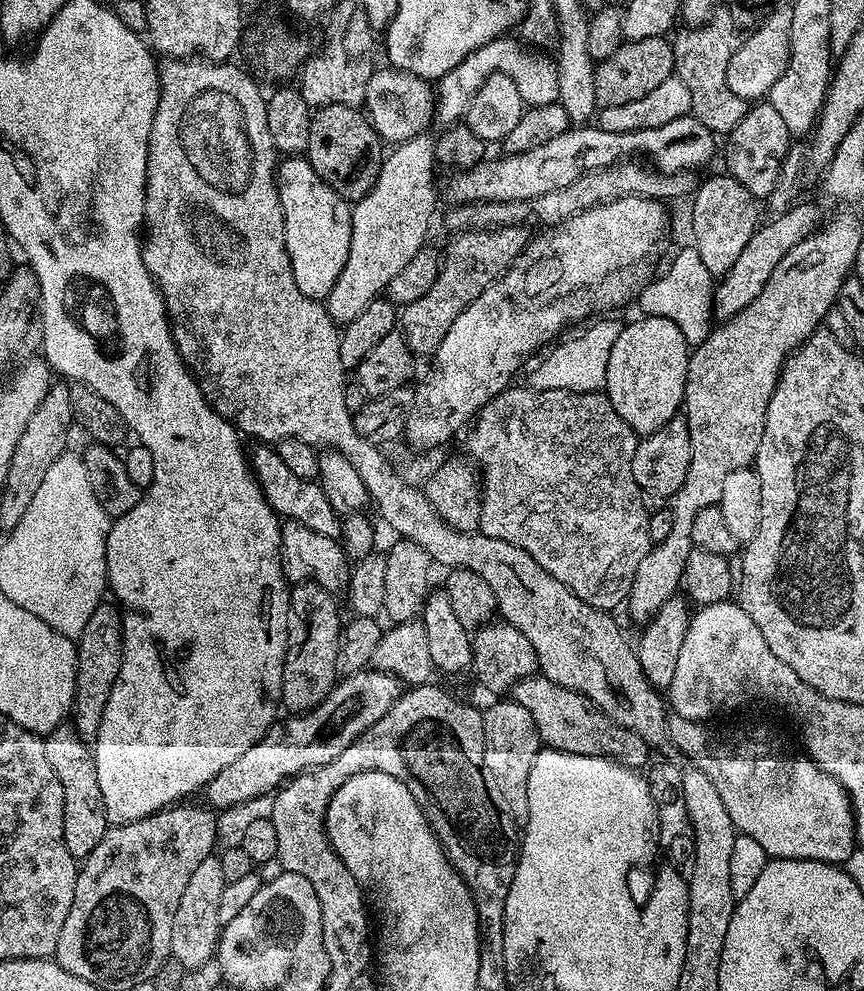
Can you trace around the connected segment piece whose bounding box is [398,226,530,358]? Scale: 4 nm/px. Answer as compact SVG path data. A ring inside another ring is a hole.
M524 226L515 228L469 228L466 232L457 232L451 238L448 249L442 252L442 263L434 286L418 298L418 302L403 305L398 324L408 349L417 357L431 357L442 346L446 330L454 326L454 318L481 296L494 281L507 272L508 267L520 257L530 239L529 229Z

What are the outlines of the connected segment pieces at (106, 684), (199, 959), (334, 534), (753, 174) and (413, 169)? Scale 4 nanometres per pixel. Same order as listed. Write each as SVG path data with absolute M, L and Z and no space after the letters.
M101 602L94 614L90 614L90 622L86 622L86 630L82 630L76 644L76 689L72 699L70 724L86 742L95 741L102 726L102 714L106 714L106 702L110 702L110 690L114 690L114 682L122 666L124 635L120 629L120 614L109 604Z
M213 854L202 858L202 863L194 870L190 883L186 885L186 891L182 893L182 898L178 902L178 914L174 914L174 930L170 930L170 946L172 947L171 959L177 960L184 970L202 967L216 955L216 946L220 942L222 927L218 922L218 901L222 898L225 883L222 874L222 862L219 855Z
M256 446L253 452L251 449L250 463L252 466L252 473L256 475L256 480L260 483L260 489L266 498L266 502L270 502L270 506L276 511L277 516L284 520L298 522L302 526L314 530L317 534L326 534L326 538L337 538L341 535L341 513L337 512L334 506L330 506L330 498L326 498L326 494L320 489L319 483L317 483L316 480L297 478L297 476L282 463L282 458L278 458L275 447Z
M756 102L749 107L748 113L734 126L732 132L727 133L728 145L723 145L722 160L728 163L727 175L733 176L750 194L757 198L767 198L776 189L780 180L780 172L794 137L790 130L786 130L786 121L774 110L774 106L767 102Z
M421 134L397 145L391 152L393 153L389 157L387 155L381 161L374 187L355 201L352 208L350 254L342 268L342 274L324 301L328 313L338 324L352 321L372 300L377 299L387 289L391 278L397 276L427 241L426 234L436 208L436 192L438 196L433 174L433 170L436 170L435 139L431 135Z

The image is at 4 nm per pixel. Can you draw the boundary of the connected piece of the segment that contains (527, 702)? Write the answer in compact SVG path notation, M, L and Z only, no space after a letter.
M537 674L515 684L510 696L518 702L518 706L526 706L526 710L530 710L534 726L538 726L541 745L570 754L606 756L609 760L637 770L649 767L650 749L647 742L638 734L634 734L631 728L615 724L601 708L591 704L582 694L566 690Z

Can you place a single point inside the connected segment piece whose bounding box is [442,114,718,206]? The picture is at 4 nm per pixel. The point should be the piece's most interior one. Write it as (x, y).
(676, 148)

